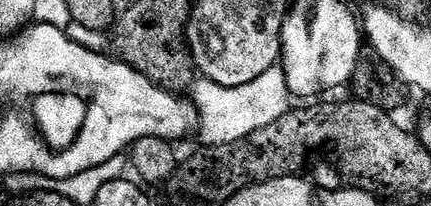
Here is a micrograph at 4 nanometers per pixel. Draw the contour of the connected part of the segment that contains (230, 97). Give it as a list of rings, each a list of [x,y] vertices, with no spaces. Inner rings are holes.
[[[273,63],[262,69],[265,70],[259,75],[239,85],[225,85],[211,79],[201,79],[194,83],[191,103],[197,123],[200,123],[210,144],[227,144],[233,136],[249,135],[255,129],[274,122],[289,110],[291,88],[282,66]]]

